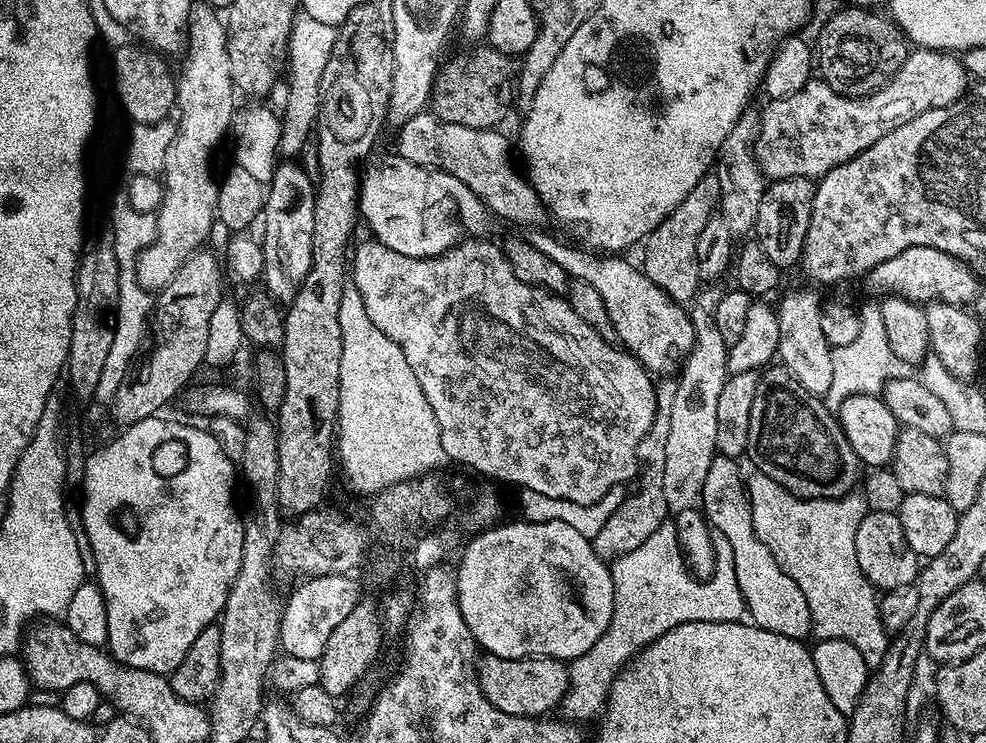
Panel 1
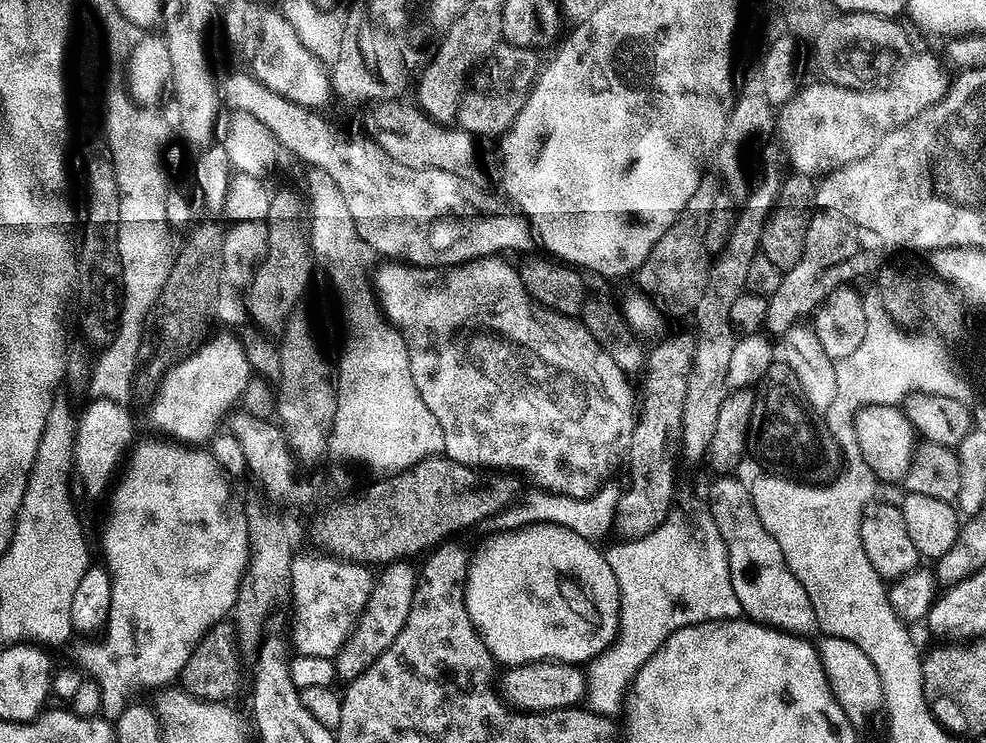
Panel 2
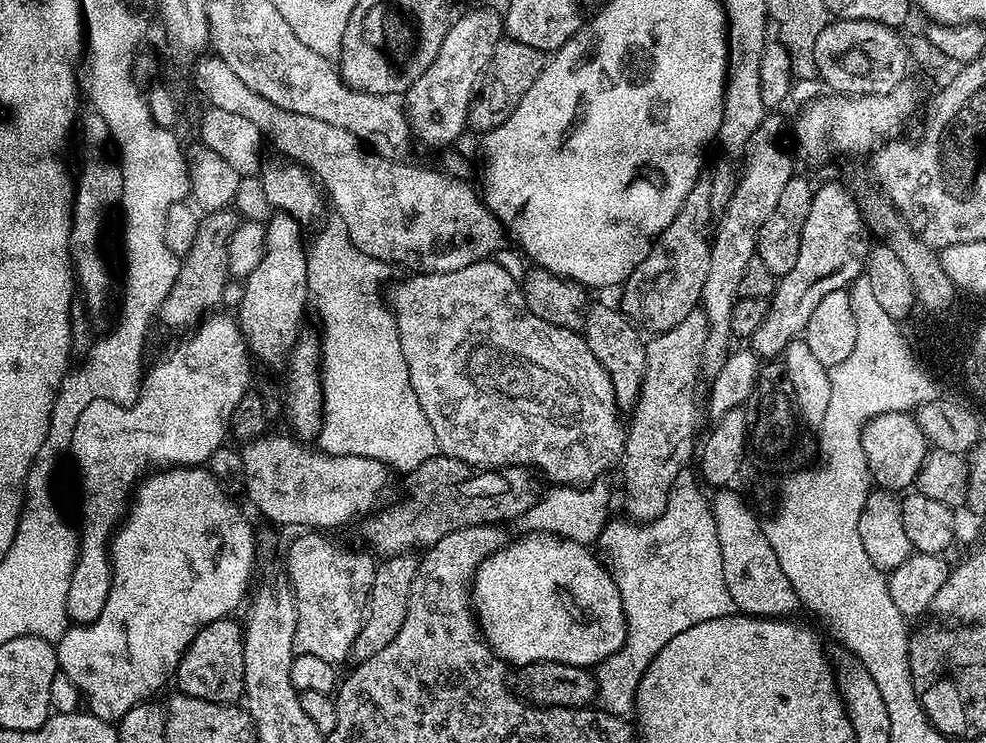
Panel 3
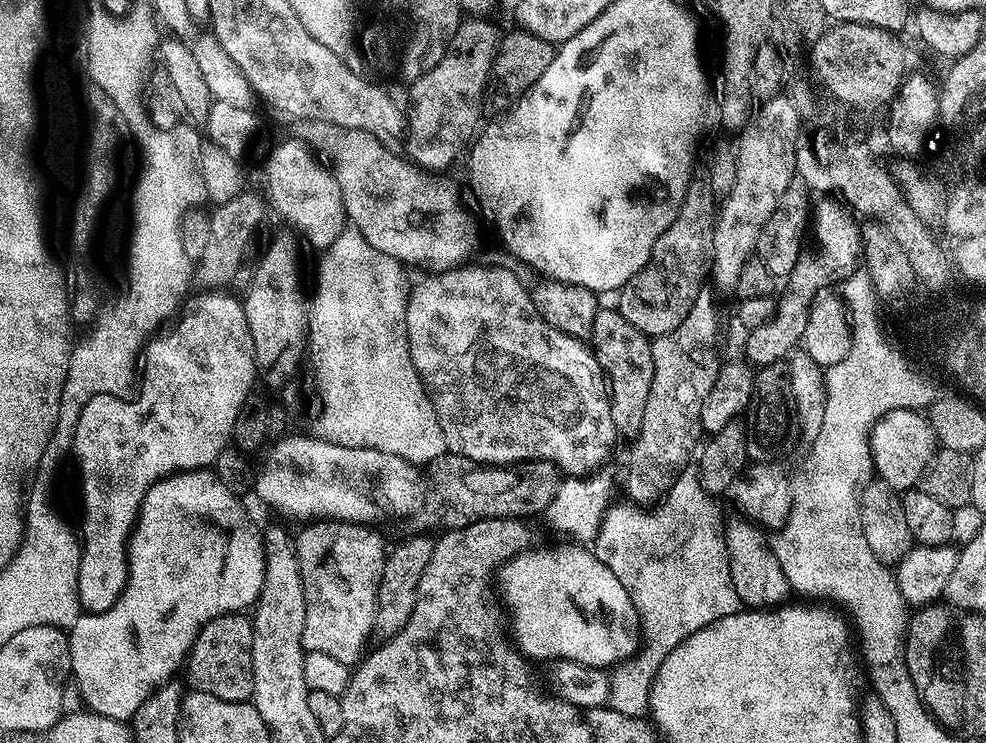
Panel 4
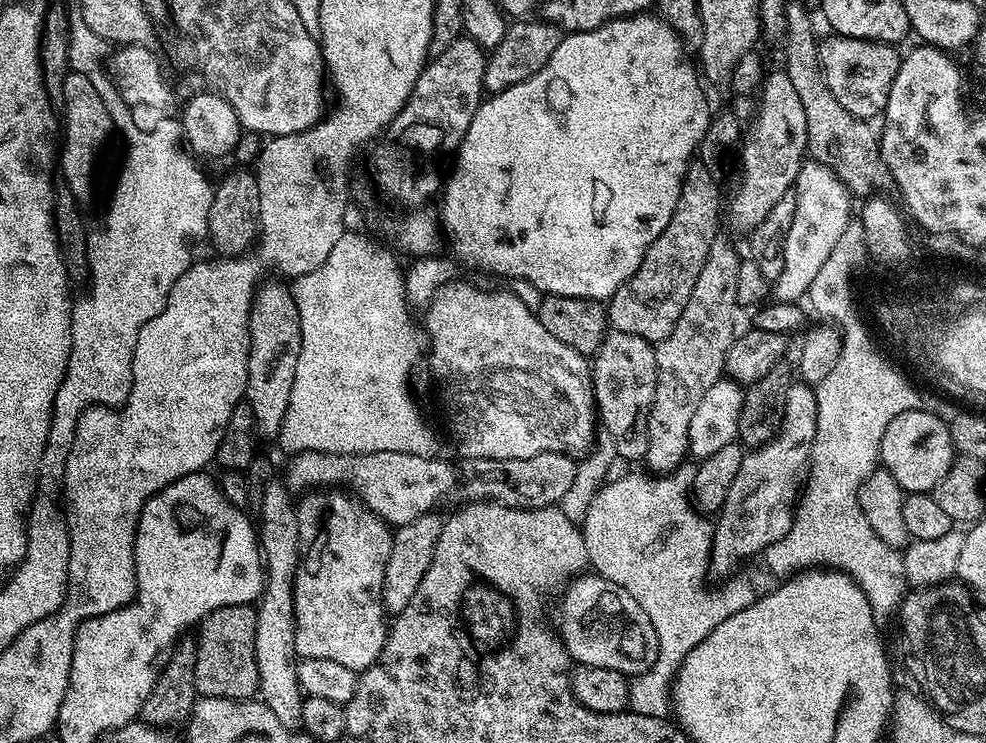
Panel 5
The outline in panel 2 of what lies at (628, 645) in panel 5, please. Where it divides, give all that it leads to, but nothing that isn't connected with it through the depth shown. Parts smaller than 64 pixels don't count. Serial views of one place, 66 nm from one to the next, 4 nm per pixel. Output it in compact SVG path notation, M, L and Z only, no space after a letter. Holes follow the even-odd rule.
M532 524L520 529L510 529L508 532L490 535L483 541L484 548L471 553L468 562L468 577L464 579L464 601L466 610L470 614L472 627L477 634L483 638L484 645L490 650L493 661L500 666L511 666L513 664L529 664L535 660L561 660L563 664L575 664L577 666L587 665L602 650L612 645L617 638L619 630L619 602L620 591L618 582L614 578L614 570L610 570L607 555L599 552L593 541L586 537L580 537L574 530L566 526L554 524Z

